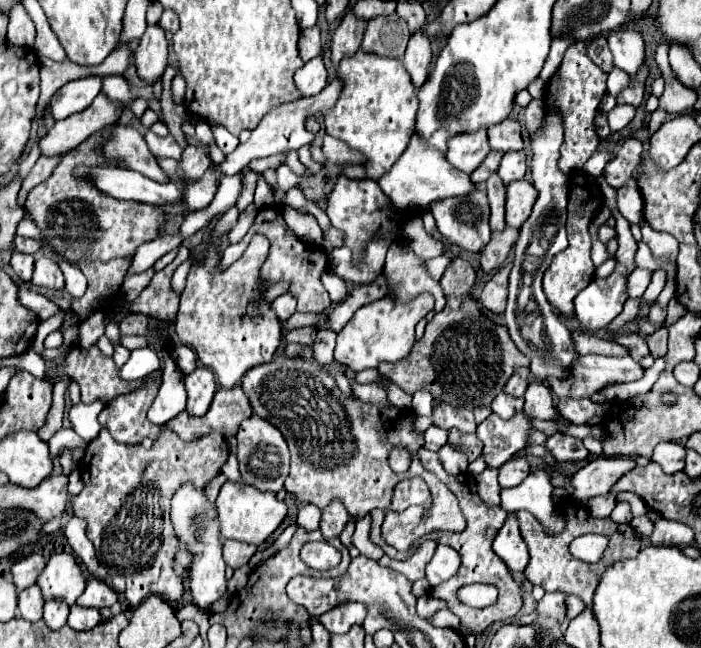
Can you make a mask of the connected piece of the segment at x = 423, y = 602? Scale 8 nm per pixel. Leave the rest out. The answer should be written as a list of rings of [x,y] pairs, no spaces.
[[[421,596],[421,598],[417,600],[417,614],[419,614],[423,620],[431,620],[431,616],[433,616],[437,610],[441,610],[441,608],[445,608],[445,602],[443,602],[443,600],[435,600],[435,598],[431,598],[431,596]]]

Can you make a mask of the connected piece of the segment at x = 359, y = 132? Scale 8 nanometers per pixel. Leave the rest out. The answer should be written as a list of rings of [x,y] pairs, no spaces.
[[[363,50],[341,60],[337,66],[337,78],[343,88],[335,106],[323,116],[323,128],[329,136],[339,138],[353,150],[365,154],[369,160],[365,164],[367,174],[371,178],[379,178],[389,172],[389,166],[395,164],[413,136],[419,106],[417,88],[401,60],[381,58]]]

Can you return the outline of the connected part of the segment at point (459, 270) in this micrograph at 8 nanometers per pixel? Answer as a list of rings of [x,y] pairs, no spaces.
[[[453,260],[439,284],[445,292],[447,306],[427,322],[423,338],[413,344],[411,352],[401,362],[383,362],[377,370],[409,394],[417,388],[427,388],[435,400],[453,406],[489,406],[503,390],[505,382],[519,368],[529,366],[529,358],[517,350],[507,328],[489,322],[481,314],[479,304],[471,298],[475,270],[467,260]]]

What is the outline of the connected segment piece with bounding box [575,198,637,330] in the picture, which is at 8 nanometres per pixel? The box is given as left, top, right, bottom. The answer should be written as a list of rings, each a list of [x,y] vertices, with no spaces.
[[[607,200],[607,206],[611,206],[615,218],[617,218],[617,240],[619,240],[619,248],[615,252],[615,260],[617,260],[617,266],[615,270],[607,276],[607,278],[595,278],[577,298],[575,298],[575,314],[581,322],[581,326],[589,328],[589,330],[601,330],[605,326],[609,326],[609,322],[613,322],[613,318],[617,318],[617,314],[621,314],[623,310],[623,304],[627,302],[629,294],[627,294],[627,278],[629,274],[635,270],[635,250],[637,250],[637,242],[633,240],[631,236],[631,228],[629,228],[629,222],[613,208],[613,204]]]

